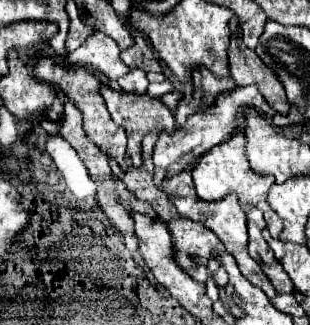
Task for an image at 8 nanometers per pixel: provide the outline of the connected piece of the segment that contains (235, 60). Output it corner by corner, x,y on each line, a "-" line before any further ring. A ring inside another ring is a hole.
233,16
231,20
231,42
229,42
229,74
233,74
237,86
247,86
247,84
257,84
265,100
275,106
277,110
289,108
285,90
279,82
279,78
269,70
261,58
255,54
255,50
249,50
241,42
241,28
239,28
239,18

